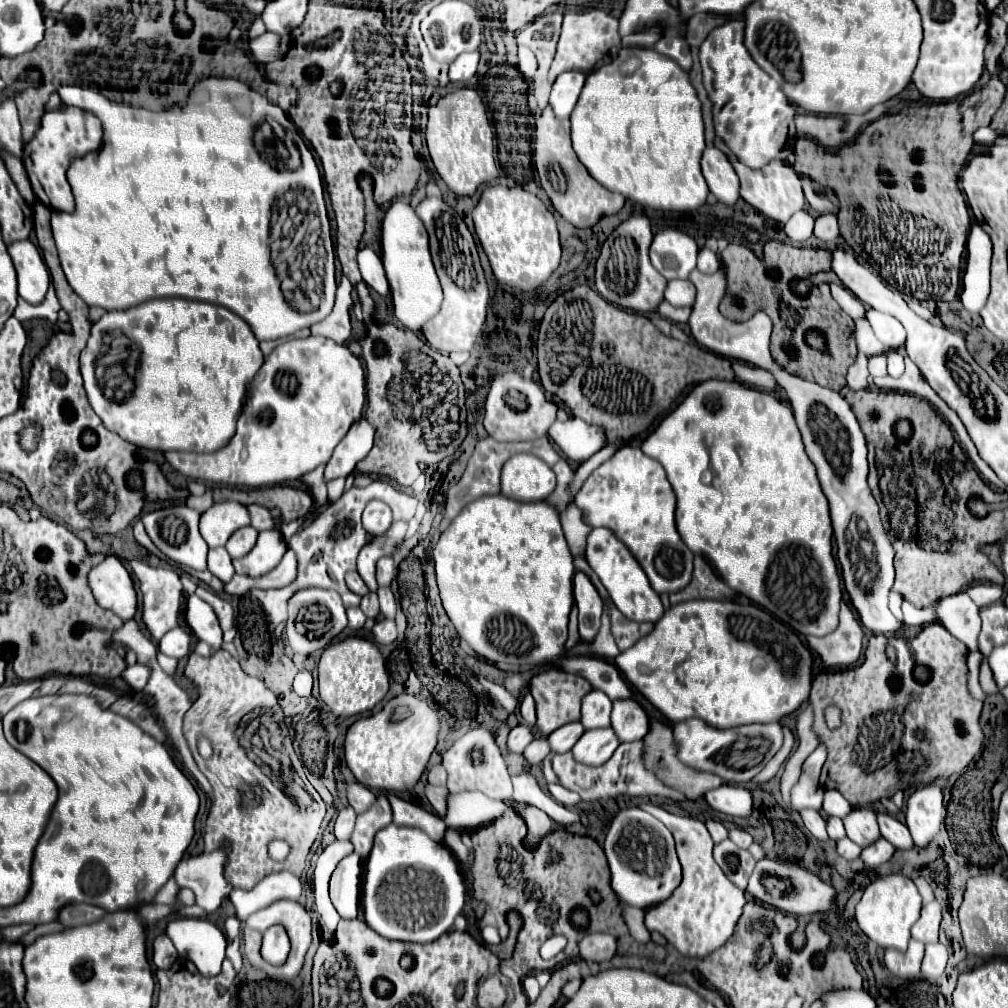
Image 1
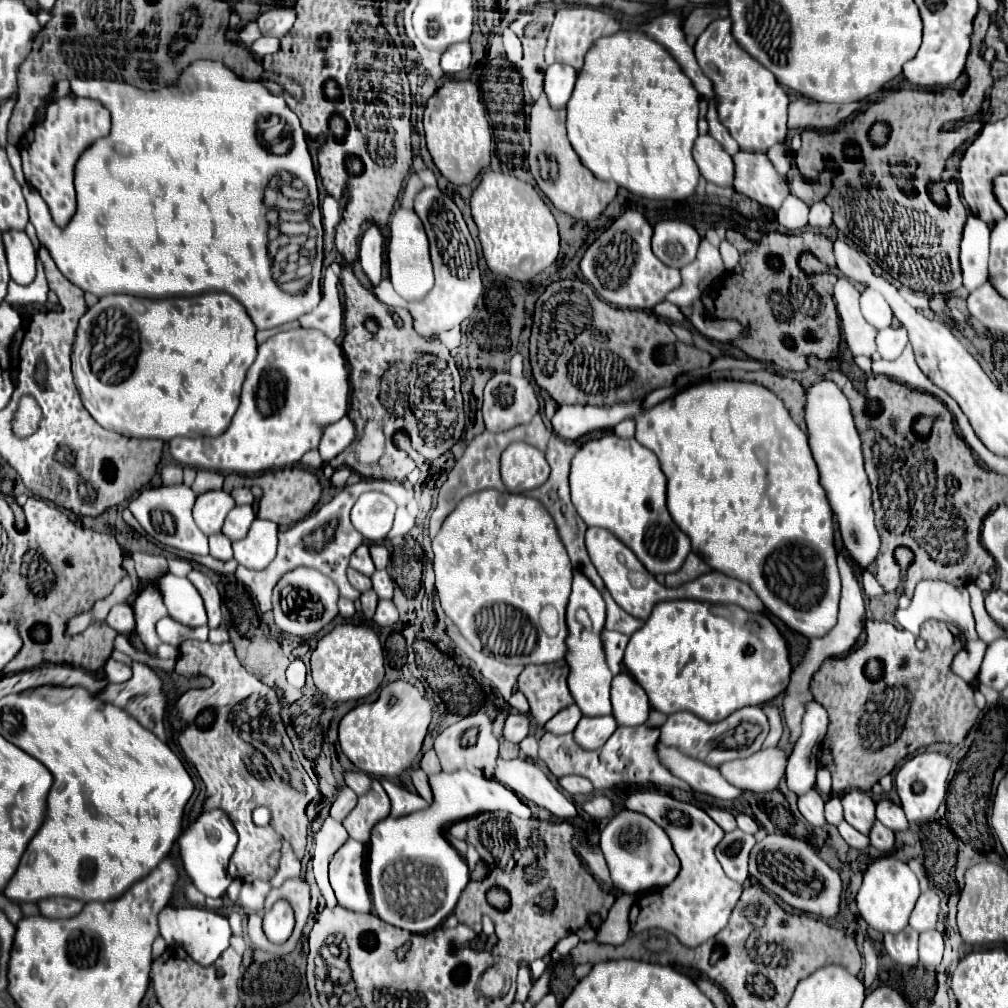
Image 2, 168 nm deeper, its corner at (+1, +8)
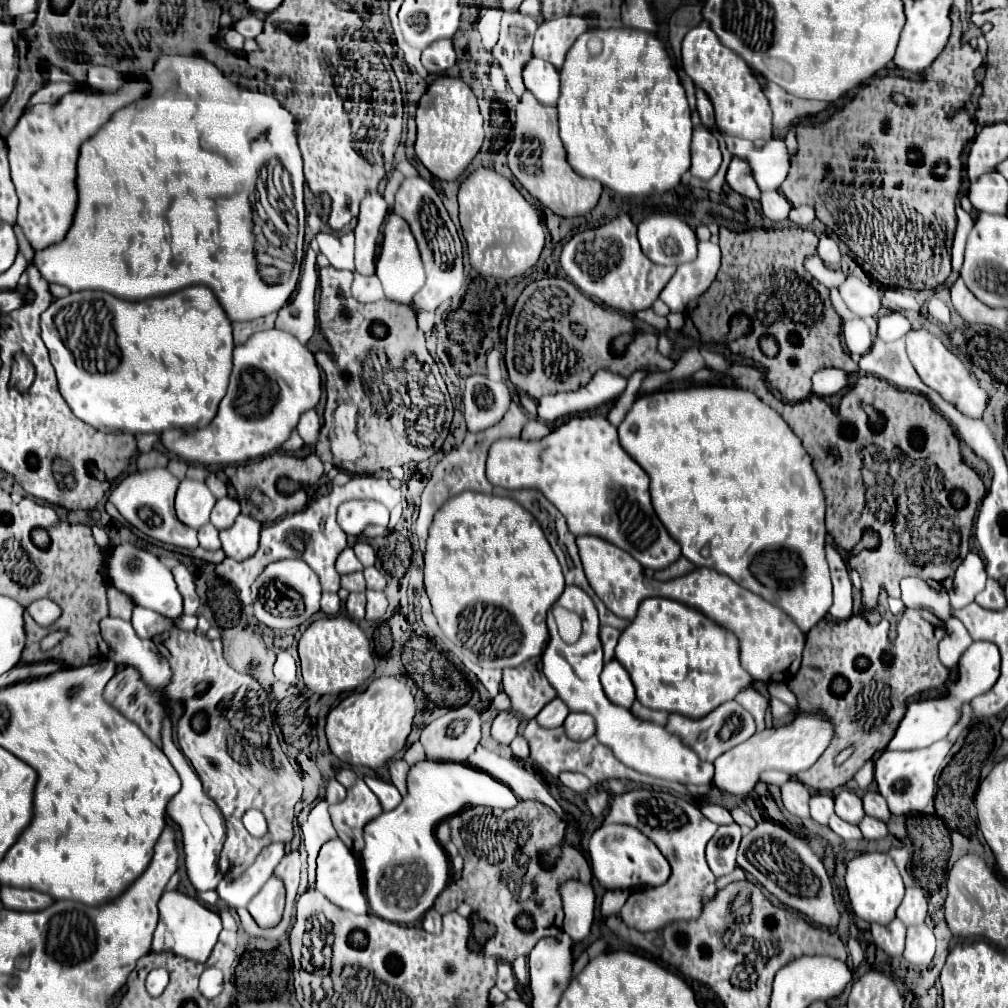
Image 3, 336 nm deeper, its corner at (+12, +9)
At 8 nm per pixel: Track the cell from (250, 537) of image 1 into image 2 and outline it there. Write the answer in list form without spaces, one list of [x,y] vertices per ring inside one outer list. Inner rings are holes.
[[[235,506],[229,514],[227,514],[227,520],[225,520],[225,526],[223,526],[223,534],[231,540],[231,542],[237,542],[237,540],[243,540],[251,528],[255,520],[255,512],[253,508],[247,508],[247,506]]]

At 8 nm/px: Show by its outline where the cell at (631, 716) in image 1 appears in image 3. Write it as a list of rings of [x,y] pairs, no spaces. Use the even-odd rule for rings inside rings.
[[[616,659],[604,665],[600,679],[602,679],[604,693],[612,703],[622,707],[630,707],[634,703],[636,697],[634,697],[634,685],[630,681],[630,675]]]

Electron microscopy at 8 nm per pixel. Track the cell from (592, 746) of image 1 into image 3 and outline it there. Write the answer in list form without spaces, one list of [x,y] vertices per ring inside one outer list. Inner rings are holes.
[[[570,713],[564,721],[564,729],[570,739],[580,741],[580,739],[592,737],[596,731],[596,725],[594,725],[592,715],[588,715],[588,713]]]

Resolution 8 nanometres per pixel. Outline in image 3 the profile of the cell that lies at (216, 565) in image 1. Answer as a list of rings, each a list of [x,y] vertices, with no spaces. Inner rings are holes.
[[[206,523],[204,527],[198,529],[198,541],[204,549],[220,549],[220,539],[218,539],[218,529],[212,523]]]

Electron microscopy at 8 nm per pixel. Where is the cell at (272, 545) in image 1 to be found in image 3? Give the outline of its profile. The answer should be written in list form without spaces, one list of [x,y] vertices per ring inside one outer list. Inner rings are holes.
[[[240,515],[236,523],[228,529],[220,531],[222,549],[232,559],[248,559],[256,553],[258,539],[260,539],[260,521]]]

